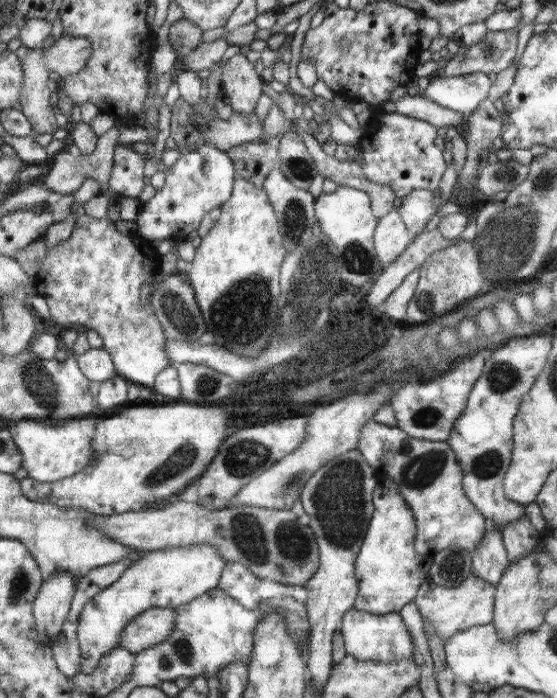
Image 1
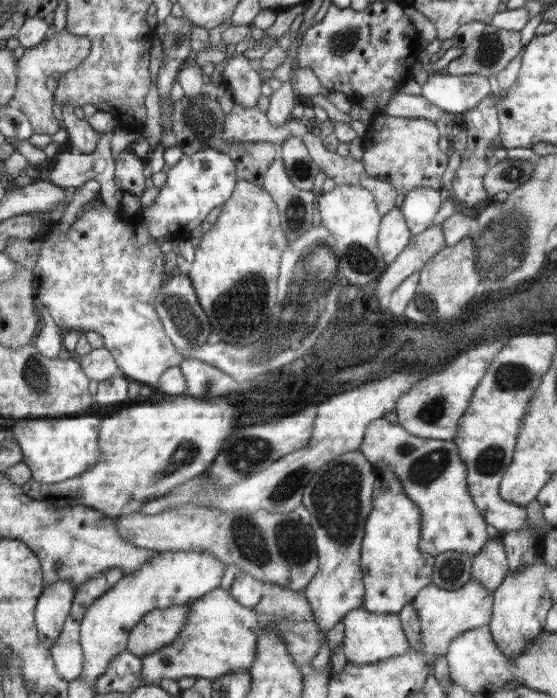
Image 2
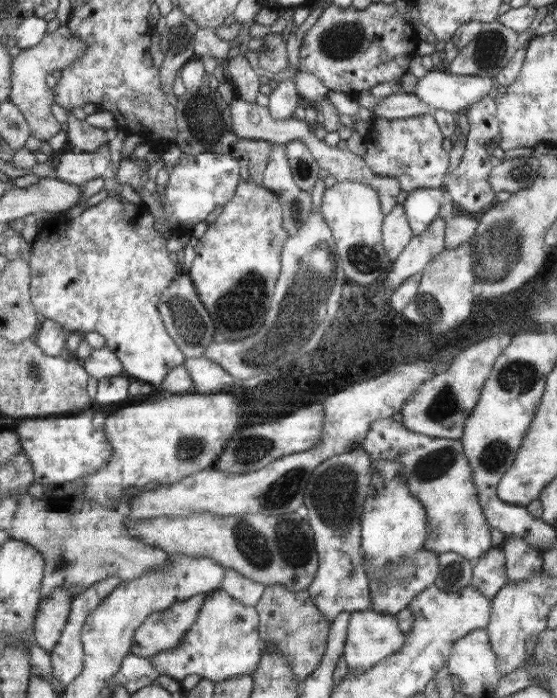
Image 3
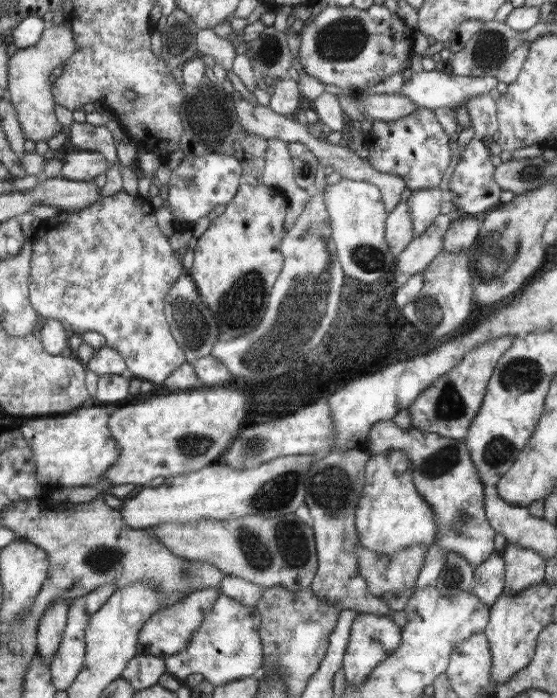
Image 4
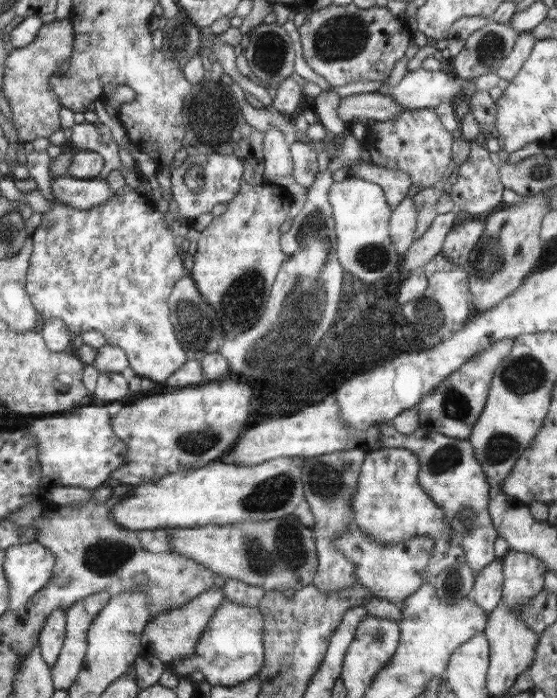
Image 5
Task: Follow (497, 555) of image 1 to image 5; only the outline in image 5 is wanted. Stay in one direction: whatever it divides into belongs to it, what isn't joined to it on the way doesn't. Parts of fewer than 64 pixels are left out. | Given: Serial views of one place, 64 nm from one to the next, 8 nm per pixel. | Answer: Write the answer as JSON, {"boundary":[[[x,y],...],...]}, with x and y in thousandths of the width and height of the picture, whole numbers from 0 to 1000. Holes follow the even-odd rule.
{"boundary":[[[892,799],[871,814],[864,814],[864,819],[853,828],[853,842],[842,848],[838,857],[846,857],[853,865],[860,865],[878,880],[903,860],[903,837],[907,837],[903,805],[899,799]]]}

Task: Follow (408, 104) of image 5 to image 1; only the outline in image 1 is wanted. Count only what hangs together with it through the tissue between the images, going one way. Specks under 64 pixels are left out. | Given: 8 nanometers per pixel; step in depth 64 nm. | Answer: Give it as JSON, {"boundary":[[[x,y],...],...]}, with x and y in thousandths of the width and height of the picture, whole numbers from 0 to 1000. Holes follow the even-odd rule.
{"boundary":[[[867,103],[806,109],[806,112],[799,112],[795,106],[781,106],[774,109],[763,126],[767,140],[831,163],[846,163],[849,158],[856,158],[856,152],[882,135],[885,135],[885,120]]]}

